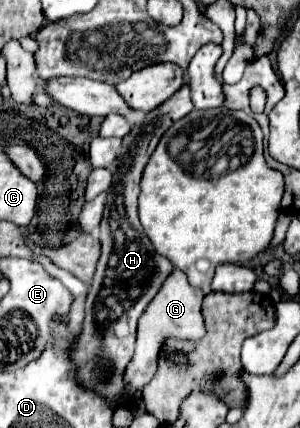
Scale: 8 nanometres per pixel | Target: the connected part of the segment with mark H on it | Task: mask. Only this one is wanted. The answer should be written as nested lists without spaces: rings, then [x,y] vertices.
[[[187,82],[175,92],[167,102],[147,112],[143,122],[133,126],[127,136],[123,136],[123,144],[119,156],[109,166],[113,174],[111,190],[107,192],[107,202],[101,220],[101,260],[97,264],[95,276],[91,280],[91,290],[85,304],[85,322],[83,332],[75,342],[75,350],[71,358],[79,368],[79,380],[85,386],[97,388],[113,408],[119,408],[119,394],[125,390],[123,372],[129,364],[135,350],[135,332],[137,318],[143,314],[147,304],[163,286],[167,274],[171,274],[173,264],[155,252],[151,240],[143,232],[137,218],[137,196],[143,168],[153,154],[159,138],[167,132],[167,128],[187,116],[193,110],[191,94]]]

